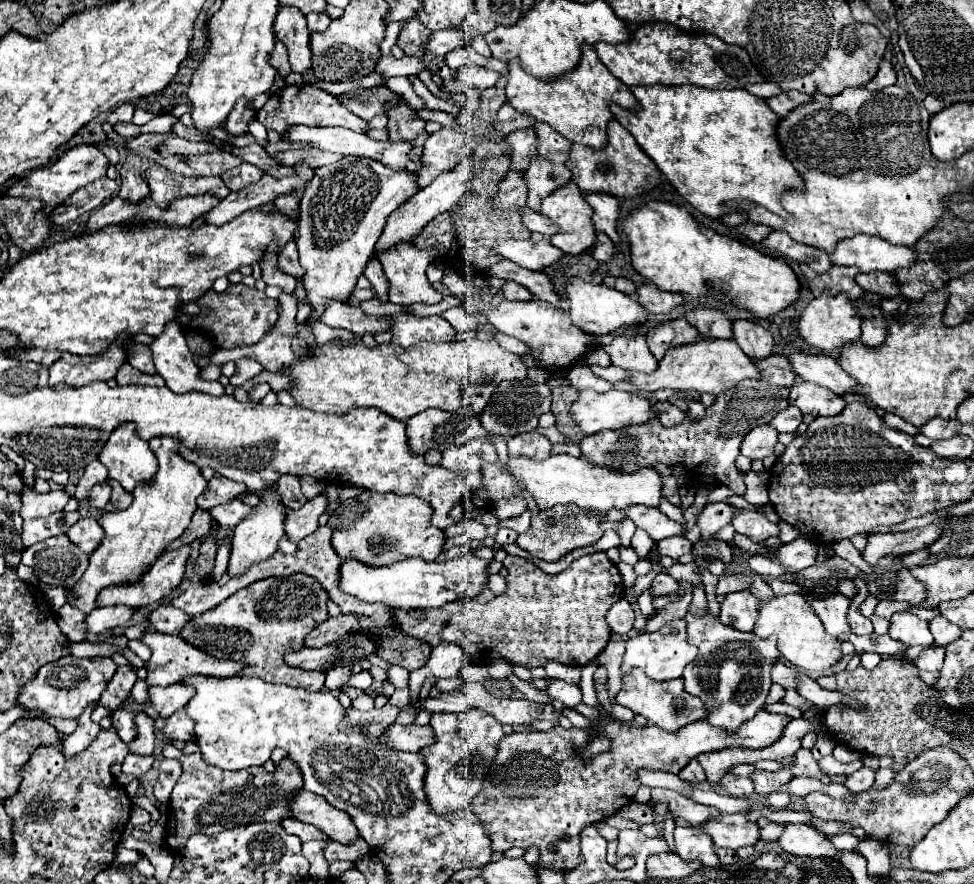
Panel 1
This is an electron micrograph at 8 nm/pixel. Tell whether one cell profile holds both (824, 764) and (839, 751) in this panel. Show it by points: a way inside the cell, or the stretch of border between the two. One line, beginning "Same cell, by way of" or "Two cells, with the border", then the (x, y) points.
Two cells, with the border (831, 754), (838, 761), (840, 761), (840, 763), (845, 764), (853, 762), (857, 759), (863, 759)

